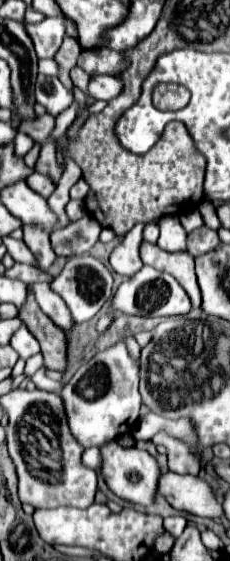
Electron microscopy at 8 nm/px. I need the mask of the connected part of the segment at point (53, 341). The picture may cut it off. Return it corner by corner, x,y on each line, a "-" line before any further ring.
27,291
27,299
25,299
23,307
19,309
17,317
23,321
23,325
29,329
29,333
39,341
45,367
53,369
53,371
63,371
67,365
65,333
39,309
31,291

